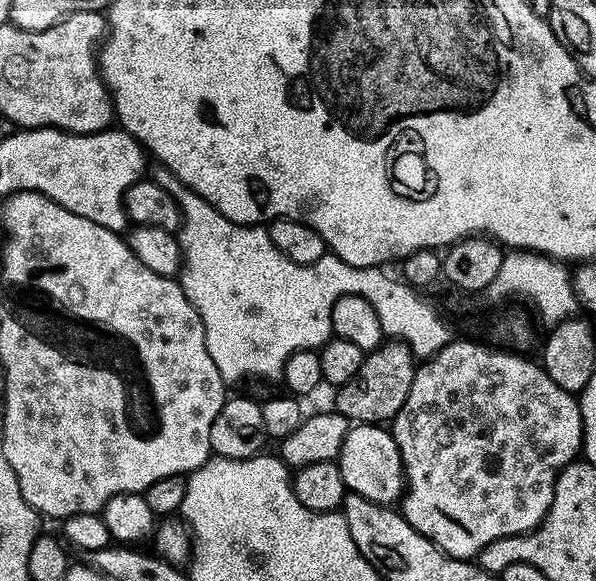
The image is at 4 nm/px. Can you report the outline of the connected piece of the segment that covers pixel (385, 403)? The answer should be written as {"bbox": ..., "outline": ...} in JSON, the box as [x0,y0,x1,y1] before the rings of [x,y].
{"bbox":[335,339,417,425],"outline":[[[399,339],[385,340],[365,356],[358,375],[354,375],[350,383],[335,390],[335,412],[341,413],[349,423],[362,425],[390,423],[396,418],[398,411],[402,411],[406,395],[410,395],[410,387],[414,383],[417,368],[417,358],[412,356],[412,348],[409,345]]]}

